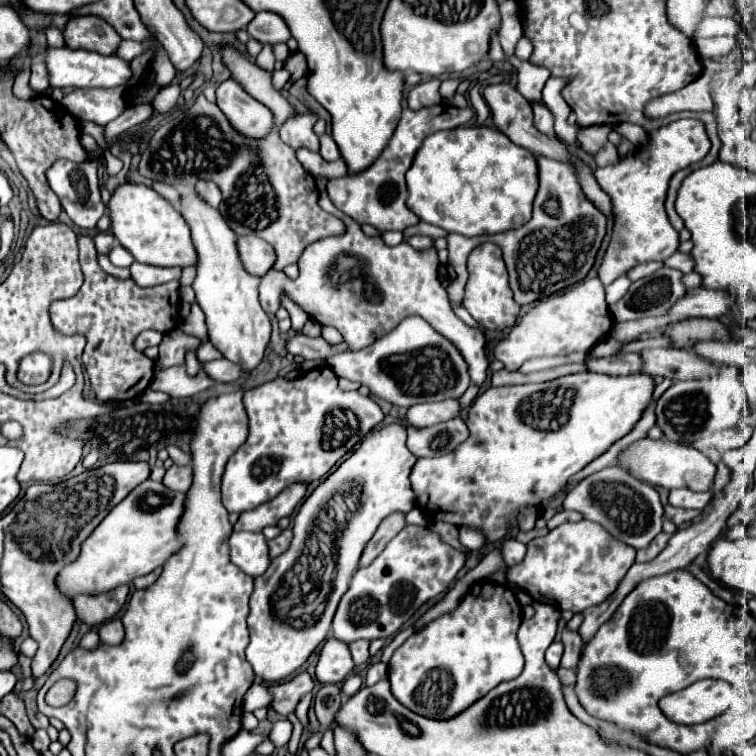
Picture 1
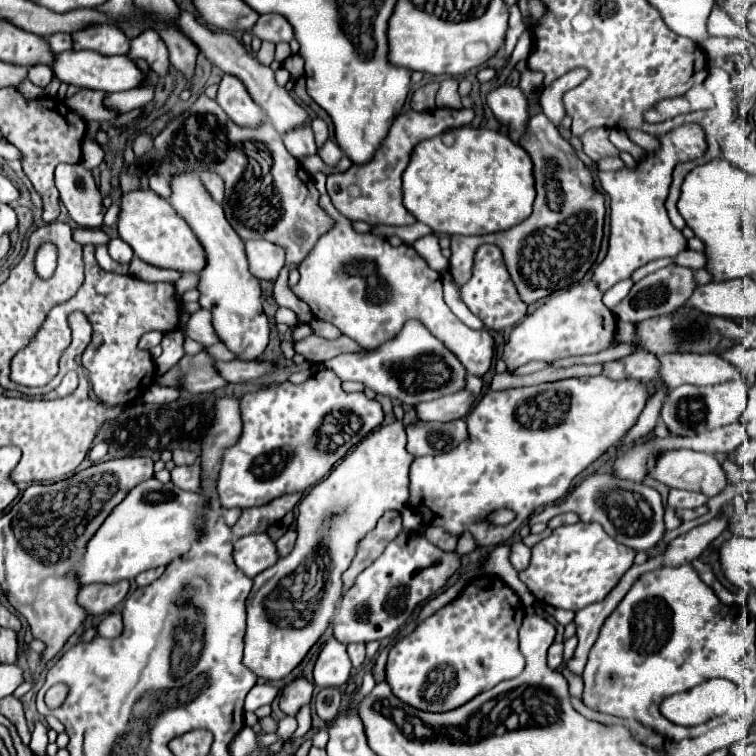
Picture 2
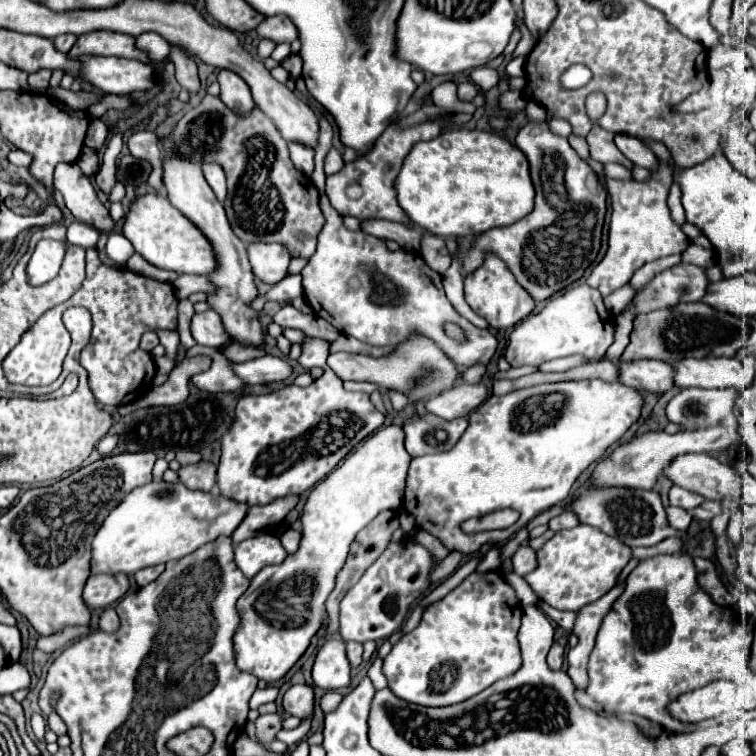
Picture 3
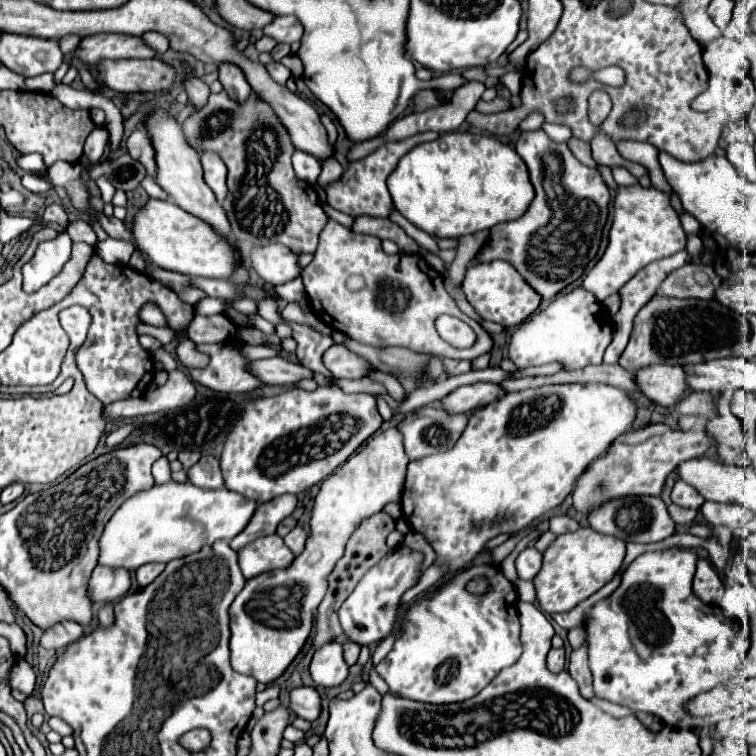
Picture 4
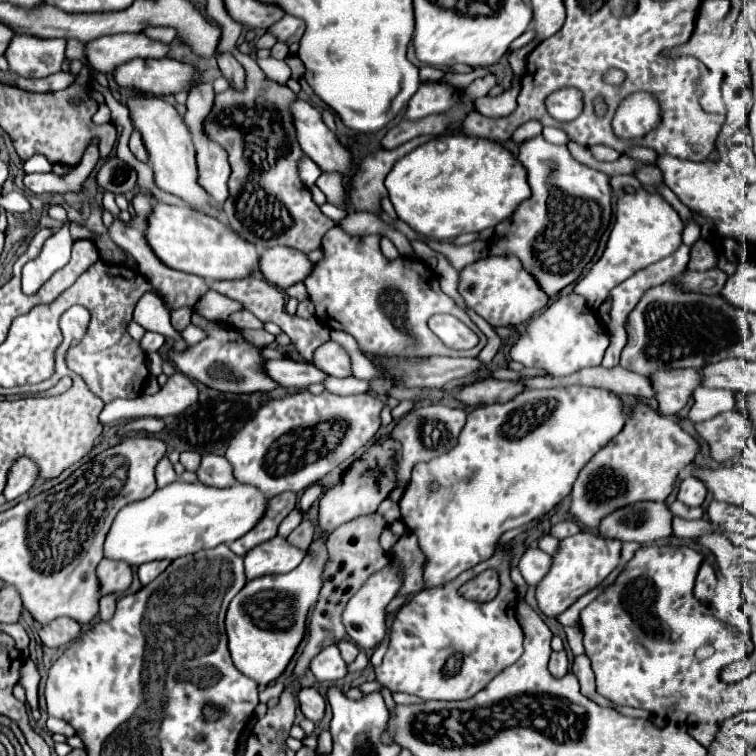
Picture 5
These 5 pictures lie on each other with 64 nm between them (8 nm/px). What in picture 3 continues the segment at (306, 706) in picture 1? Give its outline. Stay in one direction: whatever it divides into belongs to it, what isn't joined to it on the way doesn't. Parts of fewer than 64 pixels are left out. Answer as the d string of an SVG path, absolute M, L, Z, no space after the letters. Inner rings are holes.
M312 718L303 719L301 724L293 730L284 730L282 729L278 732L276 738L280 741L283 741L288 746L297 744L302 741L311 728Z

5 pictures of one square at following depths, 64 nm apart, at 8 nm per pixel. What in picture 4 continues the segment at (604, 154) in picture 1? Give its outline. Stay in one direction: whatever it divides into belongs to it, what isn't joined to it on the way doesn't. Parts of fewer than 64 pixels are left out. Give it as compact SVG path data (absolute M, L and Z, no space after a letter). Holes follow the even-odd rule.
M612 166L612 176L618 186L632 186L632 184L638 184L638 180L636 180L626 168L620 168L620 166Z

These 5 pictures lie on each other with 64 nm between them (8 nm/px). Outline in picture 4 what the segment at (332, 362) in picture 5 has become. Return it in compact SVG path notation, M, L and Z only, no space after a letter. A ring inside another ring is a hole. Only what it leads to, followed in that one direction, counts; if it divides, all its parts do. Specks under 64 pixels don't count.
M334 344L324 354L324 364L336 378L366 378L370 376L370 372L378 370L368 360L356 356L340 344Z

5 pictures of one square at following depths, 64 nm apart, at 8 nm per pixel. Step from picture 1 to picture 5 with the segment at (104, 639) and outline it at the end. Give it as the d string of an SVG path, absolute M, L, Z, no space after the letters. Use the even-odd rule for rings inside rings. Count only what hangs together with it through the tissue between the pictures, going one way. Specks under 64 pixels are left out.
M102 596L100 598L100 620L108 622L116 608L116 596Z

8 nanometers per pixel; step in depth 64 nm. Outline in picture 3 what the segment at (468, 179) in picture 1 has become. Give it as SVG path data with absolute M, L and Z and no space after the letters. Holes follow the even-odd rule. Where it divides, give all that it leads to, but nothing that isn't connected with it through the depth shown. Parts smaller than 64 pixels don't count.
M450 128L430 142L416 144L396 178L396 192L410 220L442 238L510 226L528 216L534 206L534 186L524 152L494 132L468 128Z

